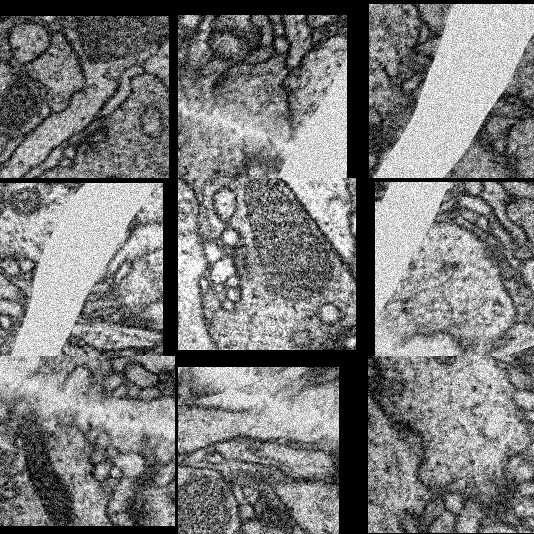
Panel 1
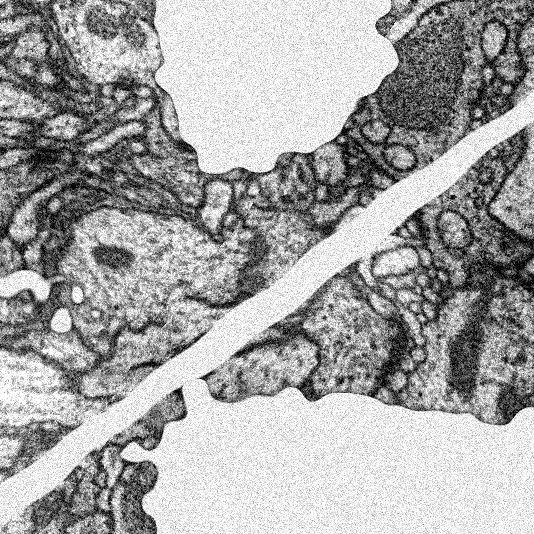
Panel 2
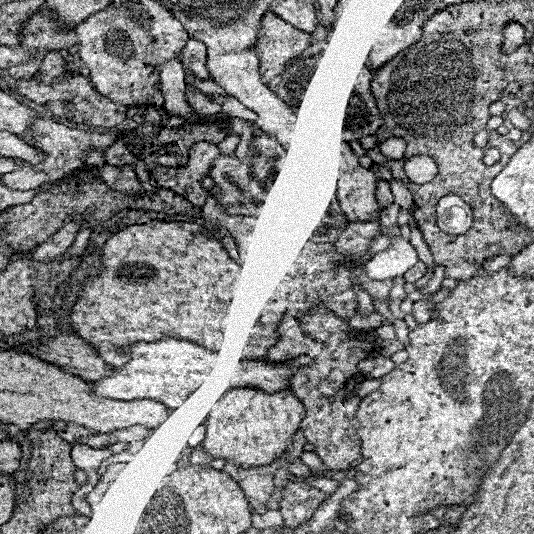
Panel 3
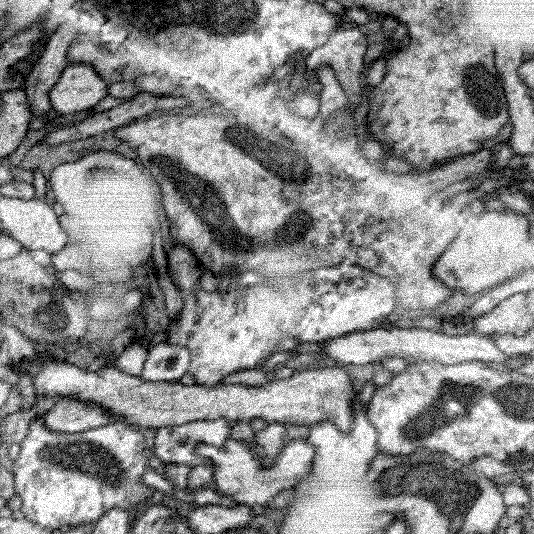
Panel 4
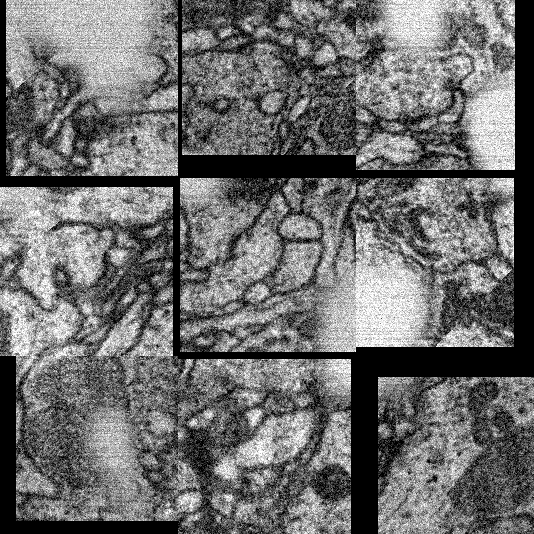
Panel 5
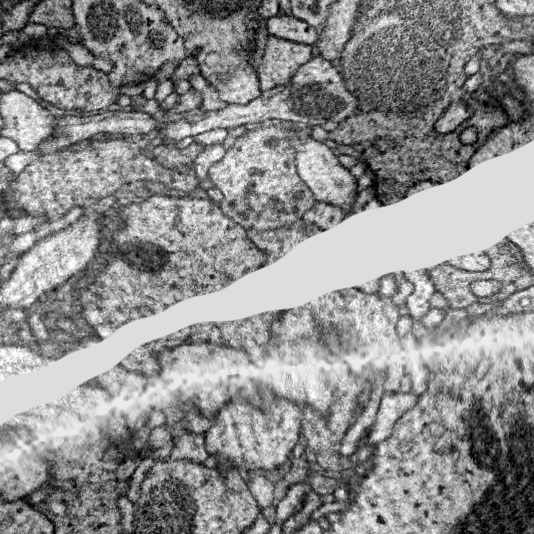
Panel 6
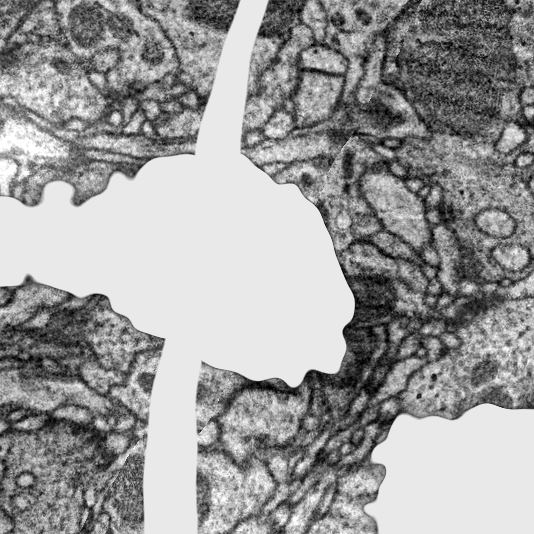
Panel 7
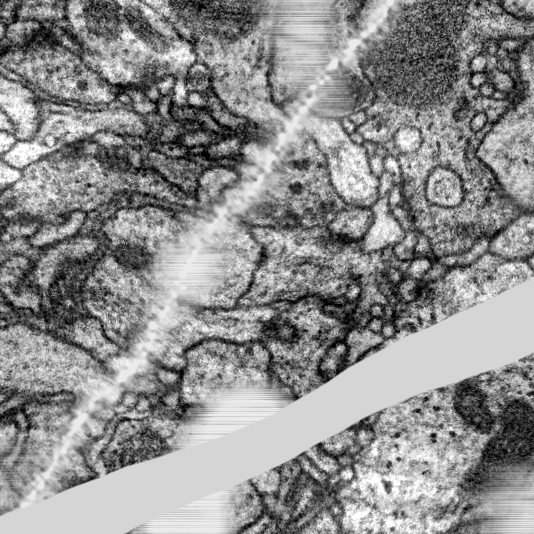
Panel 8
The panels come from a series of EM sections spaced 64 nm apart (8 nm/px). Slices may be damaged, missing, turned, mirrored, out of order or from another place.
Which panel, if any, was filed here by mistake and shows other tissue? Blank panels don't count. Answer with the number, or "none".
4

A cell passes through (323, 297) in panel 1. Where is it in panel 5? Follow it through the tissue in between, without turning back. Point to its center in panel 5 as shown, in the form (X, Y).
(87, 398)

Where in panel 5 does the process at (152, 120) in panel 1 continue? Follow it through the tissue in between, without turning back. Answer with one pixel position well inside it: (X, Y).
(451, 24)

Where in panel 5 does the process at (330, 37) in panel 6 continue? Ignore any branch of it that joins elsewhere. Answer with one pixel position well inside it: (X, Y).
(346, 265)

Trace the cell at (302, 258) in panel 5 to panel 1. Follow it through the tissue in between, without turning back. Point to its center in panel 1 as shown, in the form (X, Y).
(57, 68)

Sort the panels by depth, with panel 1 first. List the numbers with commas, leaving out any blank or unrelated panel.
1, 2, 3, 8, 6, 7, 5

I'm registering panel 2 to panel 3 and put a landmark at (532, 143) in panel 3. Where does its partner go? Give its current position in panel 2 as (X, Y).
(527, 163)

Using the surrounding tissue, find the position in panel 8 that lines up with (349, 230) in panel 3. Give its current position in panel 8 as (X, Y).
(338, 210)

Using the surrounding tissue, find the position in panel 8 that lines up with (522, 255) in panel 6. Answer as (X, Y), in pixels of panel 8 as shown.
(496, 178)

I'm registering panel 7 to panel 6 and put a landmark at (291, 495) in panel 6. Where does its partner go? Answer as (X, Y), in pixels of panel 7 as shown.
(304, 457)

